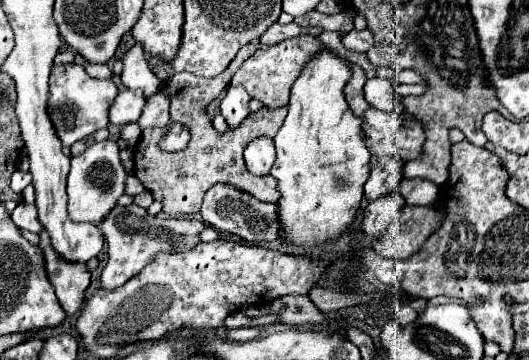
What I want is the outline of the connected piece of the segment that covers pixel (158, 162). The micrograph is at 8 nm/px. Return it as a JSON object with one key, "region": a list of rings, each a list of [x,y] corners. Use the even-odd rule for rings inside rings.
{"region":[[[252,41],[252,43],[244,45],[236,53],[232,63],[214,79],[202,79],[202,77],[188,75],[188,73],[178,73],[164,85],[166,93],[172,93],[170,95],[170,121],[172,123],[182,123],[190,131],[190,143],[182,151],[166,153],[158,145],[158,137],[166,135],[166,127],[148,127],[146,131],[142,131],[142,137],[140,137],[140,141],[134,149],[134,175],[142,181],[142,185],[156,199],[160,199],[164,203],[164,209],[162,209],[164,213],[168,213],[172,217],[198,213],[198,207],[202,203],[202,195],[206,193],[208,187],[212,187],[216,183],[236,185],[238,189],[248,191],[250,195],[254,195],[260,201],[276,203],[280,199],[276,179],[272,175],[264,175],[264,177],[252,175],[246,169],[242,151],[244,151],[246,143],[252,141],[258,135],[274,137],[278,127],[282,125],[282,119],[286,117],[288,107],[278,107],[278,109],[262,107],[256,113],[250,113],[236,129],[228,127],[228,131],[224,131],[224,133],[218,133],[214,129],[210,117],[204,111],[206,105],[210,105],[214,101],[214,95],[218,95],[220,89],[228,87],[228,81],[238,71],[240,63],[244,59],[248,59],[256,49],[258,49],[258,41]]]}

